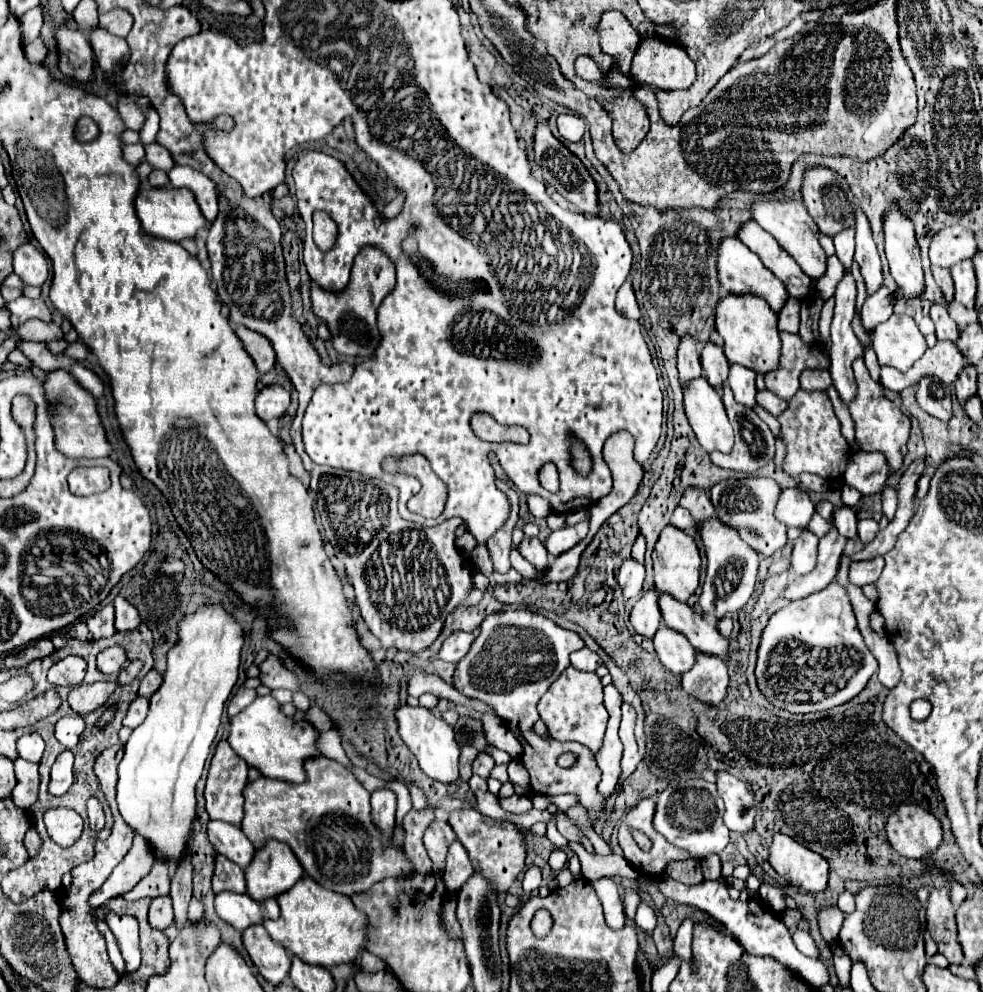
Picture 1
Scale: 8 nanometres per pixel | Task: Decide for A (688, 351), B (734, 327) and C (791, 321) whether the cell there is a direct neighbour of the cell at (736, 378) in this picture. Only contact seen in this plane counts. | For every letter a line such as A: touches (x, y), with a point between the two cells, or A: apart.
A: apart
B: touches (744, 365)
C: apart

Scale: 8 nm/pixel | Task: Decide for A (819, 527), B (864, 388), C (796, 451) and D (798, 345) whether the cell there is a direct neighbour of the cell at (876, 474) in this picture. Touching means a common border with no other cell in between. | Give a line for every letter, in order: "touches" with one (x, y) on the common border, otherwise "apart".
A: apart
B: touches (882, 454)
C: touches (845, 467)
D: apart

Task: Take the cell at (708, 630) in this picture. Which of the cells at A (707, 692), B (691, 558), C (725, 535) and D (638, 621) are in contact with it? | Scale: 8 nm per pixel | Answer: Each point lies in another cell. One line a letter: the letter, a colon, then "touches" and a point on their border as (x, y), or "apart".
A: touches (710, 653)
B: touches (671, 595)
C: touches (709, 618)
D: touches (658, 608)

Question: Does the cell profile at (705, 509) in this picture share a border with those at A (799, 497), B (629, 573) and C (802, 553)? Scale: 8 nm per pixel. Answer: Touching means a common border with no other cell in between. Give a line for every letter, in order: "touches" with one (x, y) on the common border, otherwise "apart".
A: apart
B: apart
C: apart

